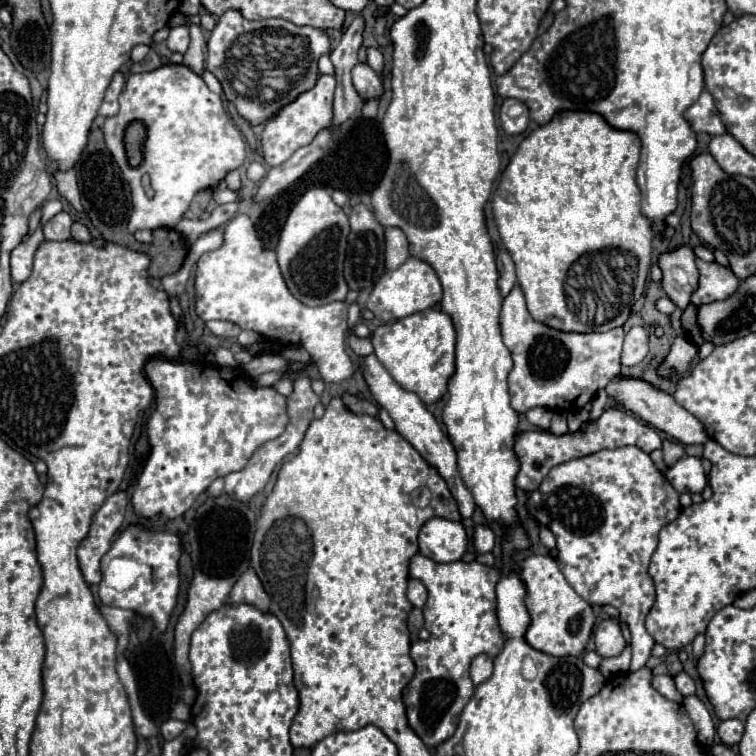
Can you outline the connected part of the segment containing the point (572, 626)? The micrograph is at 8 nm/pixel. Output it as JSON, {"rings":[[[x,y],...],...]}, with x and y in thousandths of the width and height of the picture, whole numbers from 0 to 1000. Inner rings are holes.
{"rings":[[[700,735],[689,743],[689,765],[697,772],[697,807],[702,812],[702,828],[697,833],[697,849],[729,868],[766,868],[771,865],[787,828],[784,804],[750,772],[734,738]]]}

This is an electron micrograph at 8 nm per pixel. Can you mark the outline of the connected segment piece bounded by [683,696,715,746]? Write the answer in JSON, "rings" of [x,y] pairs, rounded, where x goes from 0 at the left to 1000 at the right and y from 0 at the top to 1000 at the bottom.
{"rings":[[[909,921],[903,934],[906,934],[911,950],[917,952],[917,960],[919,960],[919,968],[922,968],[922,979],[930,987],[940,987],[943,979],[946,979],[946,960],[943,960],[940,944],[933,937],[933,931],[922,921]]]}

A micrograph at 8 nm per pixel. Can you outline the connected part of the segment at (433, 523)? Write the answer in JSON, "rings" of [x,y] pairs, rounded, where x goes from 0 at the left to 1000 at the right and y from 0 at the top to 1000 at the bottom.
{"rings":[[[570,685],[554,704],[554,733],[575,743],[604,743],[618,728],[618,706],[607,690]]]}

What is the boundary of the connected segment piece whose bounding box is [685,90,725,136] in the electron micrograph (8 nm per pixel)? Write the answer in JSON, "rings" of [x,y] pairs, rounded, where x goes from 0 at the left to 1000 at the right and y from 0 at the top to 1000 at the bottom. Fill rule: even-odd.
{"rings":[[[930,119],[925,132],[906,148],[906,156],[919,175],[935,175],[940,180],[959,175],[959,167],[956,167],[954,153],[946,143],[943,127],[935,119]]]}

